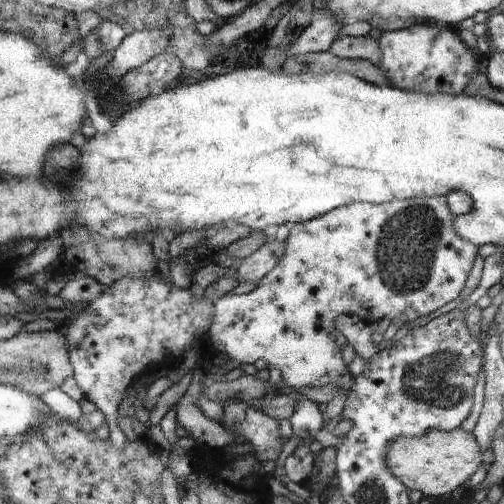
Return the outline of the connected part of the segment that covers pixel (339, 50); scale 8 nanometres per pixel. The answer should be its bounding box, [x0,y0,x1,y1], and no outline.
[330,35,381,65]

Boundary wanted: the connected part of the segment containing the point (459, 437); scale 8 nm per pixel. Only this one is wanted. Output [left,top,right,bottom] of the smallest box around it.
[387,427,482,498]

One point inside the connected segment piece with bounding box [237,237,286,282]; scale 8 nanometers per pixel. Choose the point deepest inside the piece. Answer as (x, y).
(252, 268)

